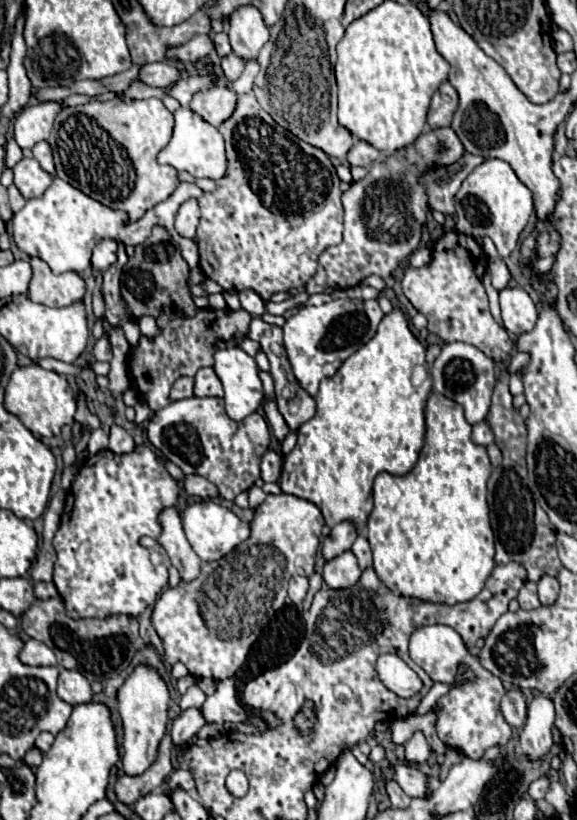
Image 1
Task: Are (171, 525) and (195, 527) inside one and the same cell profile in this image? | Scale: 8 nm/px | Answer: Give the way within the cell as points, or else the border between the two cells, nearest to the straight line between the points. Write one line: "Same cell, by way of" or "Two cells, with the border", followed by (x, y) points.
Two cells, with the border (181, 513), (186, 539), (188, 539), (192, 549), (203, 562)

